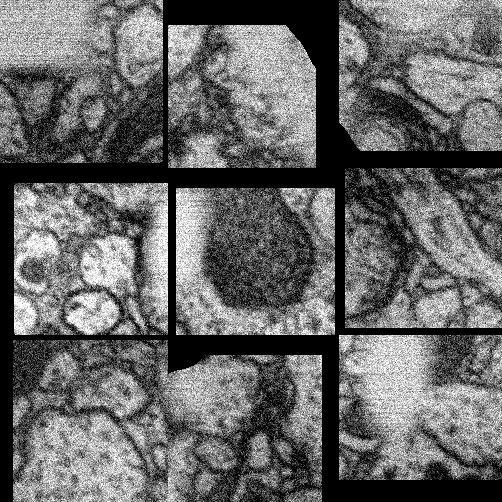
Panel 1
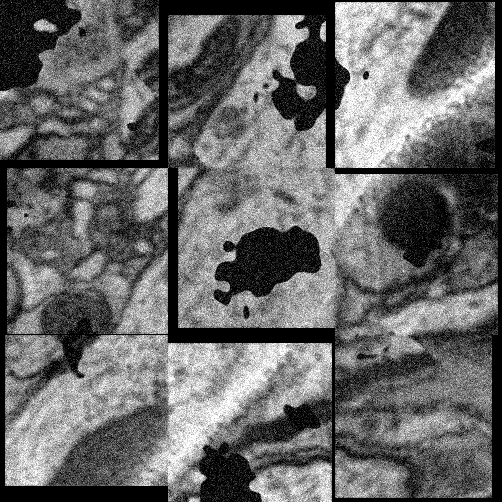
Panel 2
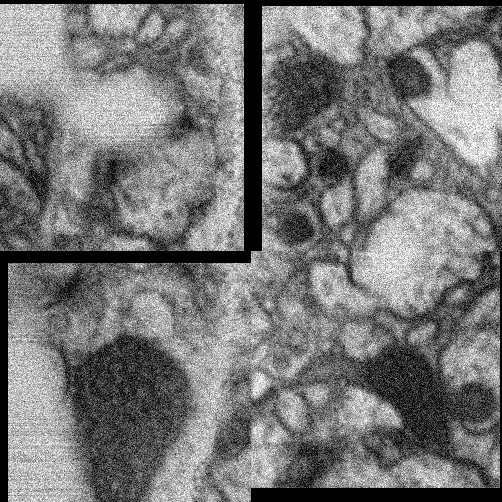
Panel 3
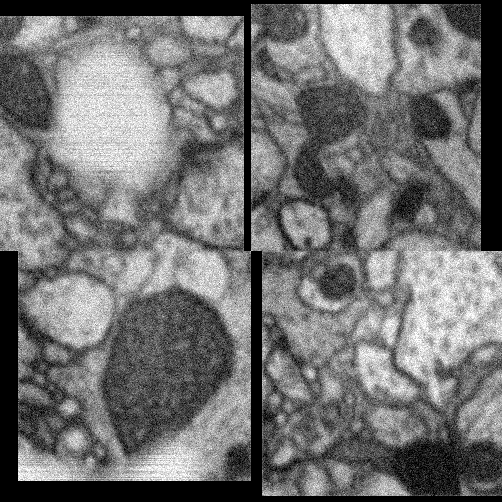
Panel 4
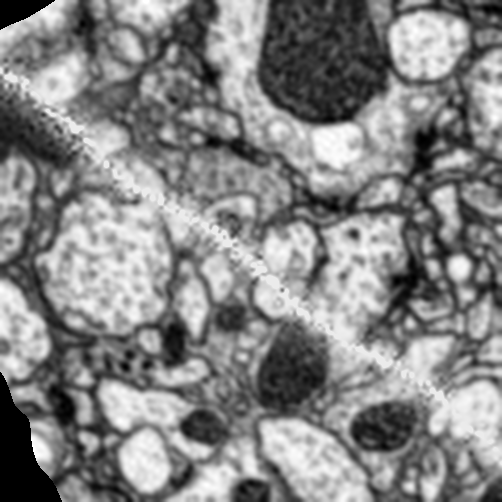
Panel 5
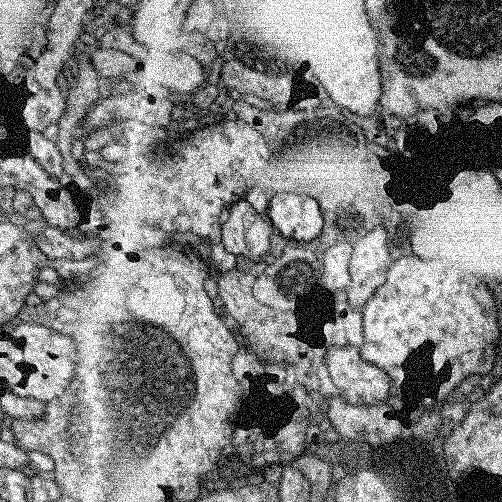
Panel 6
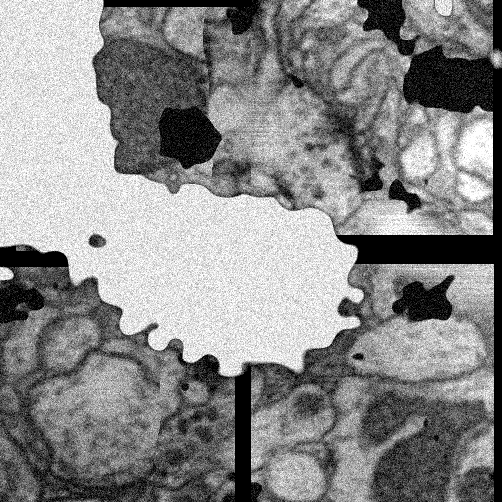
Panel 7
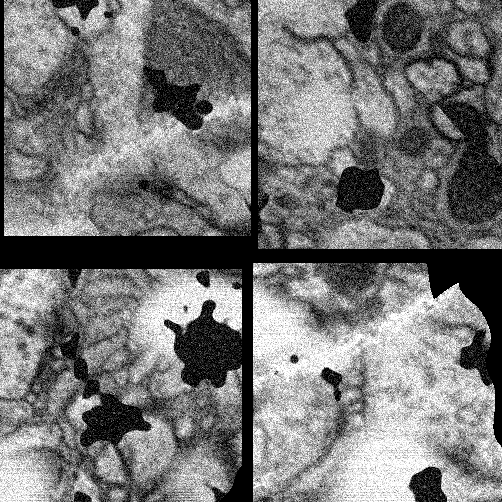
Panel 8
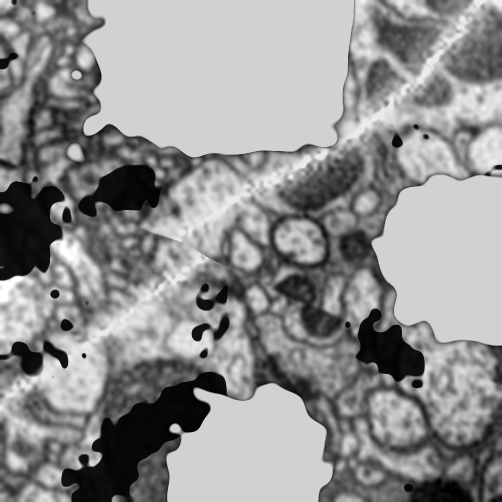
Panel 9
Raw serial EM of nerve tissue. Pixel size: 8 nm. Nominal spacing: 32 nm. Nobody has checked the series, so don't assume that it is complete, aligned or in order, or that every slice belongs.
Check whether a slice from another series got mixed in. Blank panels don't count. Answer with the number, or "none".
2

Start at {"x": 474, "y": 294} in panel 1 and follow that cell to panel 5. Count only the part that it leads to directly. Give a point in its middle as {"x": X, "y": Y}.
{"x": 478, "y": 325}

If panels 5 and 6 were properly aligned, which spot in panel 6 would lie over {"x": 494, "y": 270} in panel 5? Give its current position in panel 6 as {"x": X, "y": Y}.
{"x": 81, "y": 131}

